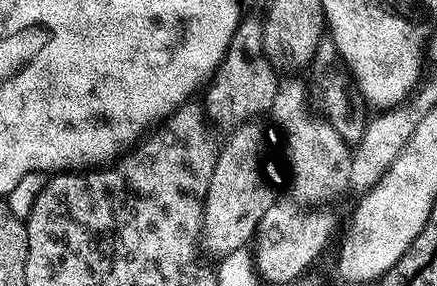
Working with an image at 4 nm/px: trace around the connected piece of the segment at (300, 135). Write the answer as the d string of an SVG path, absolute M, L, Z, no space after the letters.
M287 79L277 86L268 116L273 117L281 137L285 140L285 157L293 176L292 200L301 207L325 207L328 201L350 192L351 145L341 138L339 131L311 112L307 104L307 89L297 79Z

